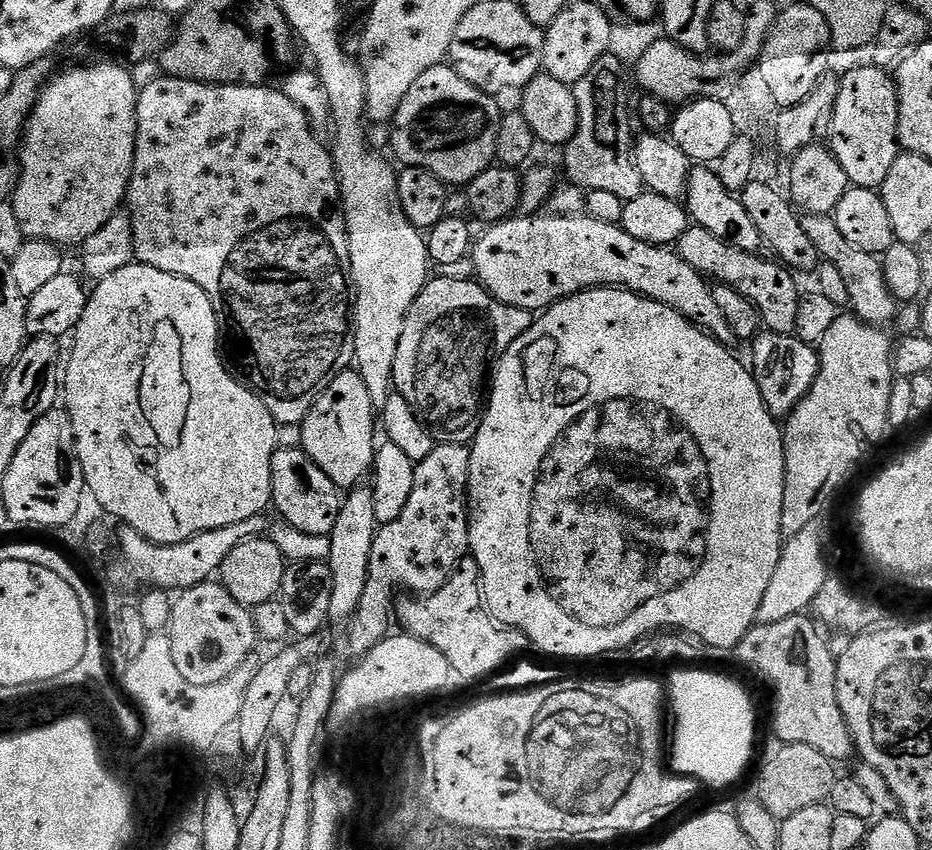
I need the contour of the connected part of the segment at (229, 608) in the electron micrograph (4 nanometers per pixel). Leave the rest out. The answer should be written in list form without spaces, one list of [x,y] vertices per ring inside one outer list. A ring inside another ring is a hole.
[[[205,582],[193,588],[183,589],[173,599],[170,639],[174,666],[178,666],[182,678],[186,678],[186,682],[190,682],[194,686],[214,686],[214,682],[222,682],[222,678],[230,678],[230,674],[234,674],[234,670],[238,670],[238,666],[242,666],[242,662],[246,662],[246,658],[257,651],[255,615],[245,604],[238,603],[224,589],[223,584]]]

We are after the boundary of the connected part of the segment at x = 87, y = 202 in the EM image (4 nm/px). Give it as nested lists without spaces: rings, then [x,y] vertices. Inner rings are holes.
[[[123,63],[120,64],[92,64],[89,68],[76,68],[57,80],[49,79],[46,87],[41,91],[39,100],[36,101],[34,110],[28,116],[28,123],[25,124],[22,133],[22,167],[20,170],[20,181],[10,201],[14,214],[18,218],[18,226],[22,226],[25,237],[33,240],[49,240],[52,244],[67,246],[79,246],[84,243],[90,234],[98,234],[102,226],[111,216],[121,211],[128,195],[128,184],[132,181],[132,163],[136,153],[136,98],[138,86],[132,81],[132,73]]]

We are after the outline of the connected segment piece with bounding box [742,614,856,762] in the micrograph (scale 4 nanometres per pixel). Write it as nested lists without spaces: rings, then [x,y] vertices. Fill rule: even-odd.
[[[801,614],[794,618],[786,618],[786,622],[774,622],[773,624],[756,624],[751,630],[752,636],[745,634],[748,640],[742,638],[743,644],[772,644],[772,652],[768,648],[744,648],[744,656],[748,656],[749,669],[757,668],[768,679],[772,692],[776,697],[772,700],[772,728],[780,739],[781,745],[801,744],[802,746],[814,746],[826,758],[833,762],[848,760],[856,752],[856,743],[852,740],[850,726],[838,706],[838,694],[836,693],[836,662],[837,657],[832,656],[824,636],[819,632],[815,619]]]

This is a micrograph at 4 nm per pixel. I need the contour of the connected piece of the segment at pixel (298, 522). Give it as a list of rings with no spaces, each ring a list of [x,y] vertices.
[[[277,447],[276,453],[272,455],[270,466],[270,482],[272,483],[271,507],[280,511],[279,519],[290,525],[294,530],[302,530],[302,534],[318,534],[319,536],[331,536],[334,530],[334,522],[338,522],[340,505],[342,503],[341,489],[336,487],[335,482],[326,478],[322,466],[310,458],[310,454],[304,452],[303,447],[282,448]]]

